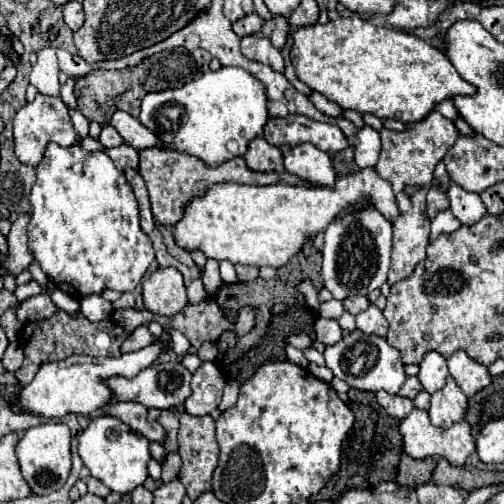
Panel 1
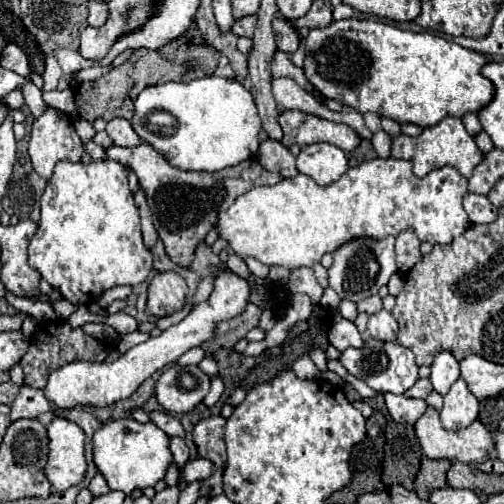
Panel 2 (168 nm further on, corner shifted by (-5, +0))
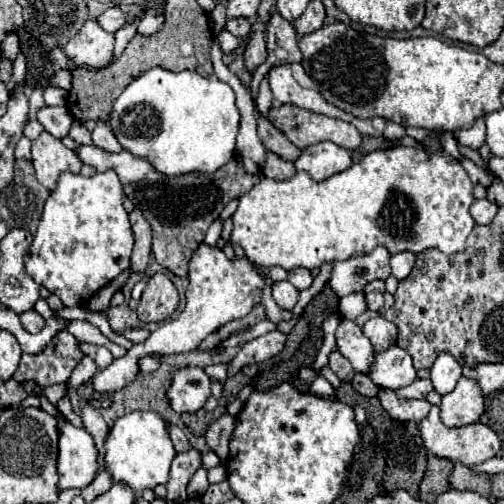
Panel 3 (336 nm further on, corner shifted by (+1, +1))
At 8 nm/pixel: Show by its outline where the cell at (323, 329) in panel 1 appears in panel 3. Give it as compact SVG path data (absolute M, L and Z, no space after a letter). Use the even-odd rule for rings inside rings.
M342 320L336 330L336 344L338 352L350 360L356 372L366 374L372 360L374 360L374 348L370 340L362 334L360 326L352 320Z

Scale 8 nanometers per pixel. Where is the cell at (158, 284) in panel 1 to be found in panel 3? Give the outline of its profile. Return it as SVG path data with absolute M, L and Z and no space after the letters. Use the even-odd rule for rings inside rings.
M154 274L140 298L138 306L138 318L142 322L160 322L166 320L174 310L178 308L178 290L176 286L164 276L164 274Z

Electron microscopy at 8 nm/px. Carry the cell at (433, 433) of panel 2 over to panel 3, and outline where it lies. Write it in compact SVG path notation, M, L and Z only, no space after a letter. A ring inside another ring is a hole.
M432 406L430 414L418 424L428 454L434 454L438 458L448 458L452 462L462 462L464 466L476 466L476 464L500 454L500 438L486 424L474 422L474 424L468 424L468 426L462 426L462 428L446 428L440 422L438 412L440 412L438 406Z

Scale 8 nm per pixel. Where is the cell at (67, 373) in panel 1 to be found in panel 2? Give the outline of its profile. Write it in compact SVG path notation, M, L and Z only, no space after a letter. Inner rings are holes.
M226 265L212 269L214 275L214 289L210 297L198 305L192 307L192 311L176 325L168 327L156 337L150 337L148 341L132 347L126 351L120 359L110 363L98 363L98 361L82 361L82 363L68 363L66 367L60 367L50 373L48 385L44 389L44 395L54 401L62 409L72 409L78 403L80 405L94 405L94 407L106 407L120 399L130 397L154 371L174 363L182 353L188 349L200 347L204 341L208 341L218 323L232 319L240 315L248 303L250 297L250 285L244 277L232 273Z

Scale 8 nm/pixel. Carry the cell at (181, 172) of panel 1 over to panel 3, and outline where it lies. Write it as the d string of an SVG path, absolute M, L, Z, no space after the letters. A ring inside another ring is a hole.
M82 146L76 150L78 158L84 164L94 166L98 172L114 170L122 182L122 186L138 186L138 208L144 212L144 218L152 226L152 252L160 266L168 268L172 274L184 278L188 276L188 262L192 254L198 250L200 242L204 240L206 230L210 224L220 216L222 208L246 194L256 182L258 174L248 174L242 166L242 158L234 156L226 166L212 174L190 172L180 176L164 176L160 174L146 158L136 158L122 150L118 154L100 150L98 146Z

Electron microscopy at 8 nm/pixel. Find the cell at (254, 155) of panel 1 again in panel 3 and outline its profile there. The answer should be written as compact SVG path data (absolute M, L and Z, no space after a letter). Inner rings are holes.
M268 152L266 156L266 162L264 162L264 176L266 178L274 178L274 180L288 180L296 174L296 168L292 162L288 160L282 160L280 156Z

